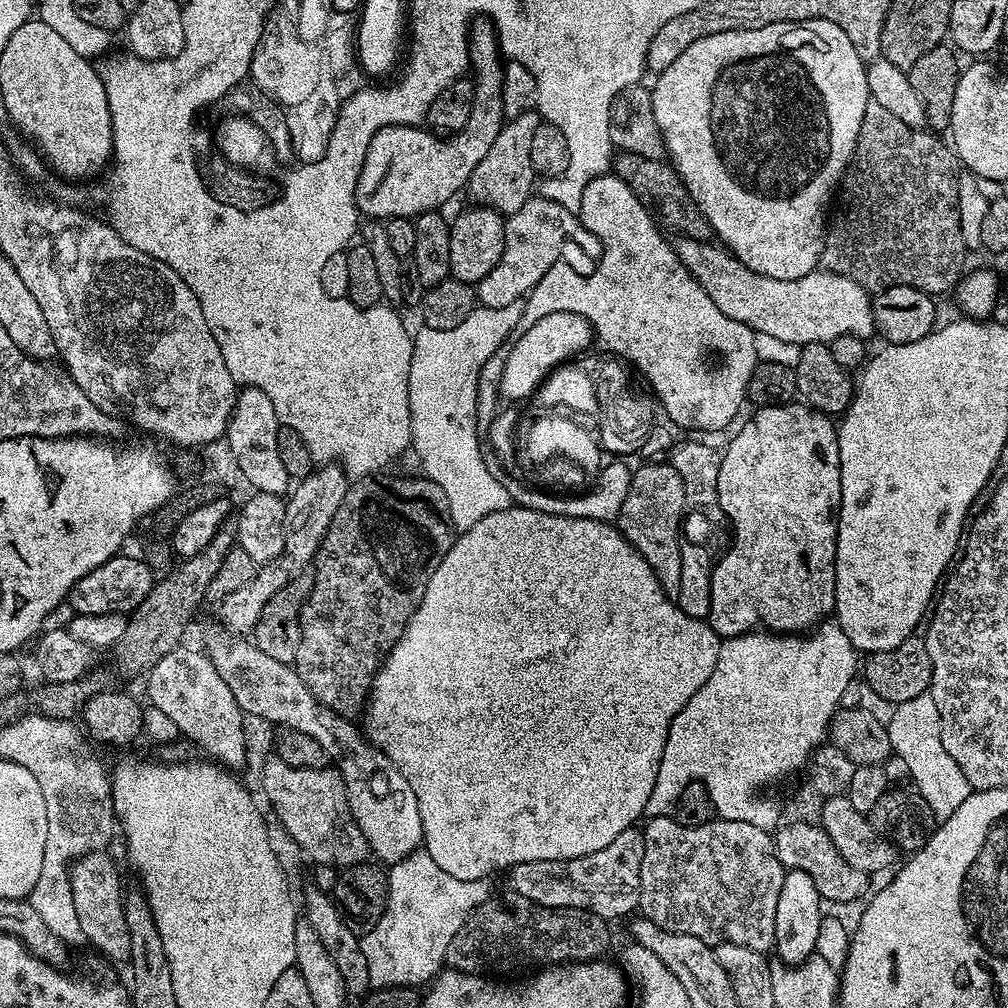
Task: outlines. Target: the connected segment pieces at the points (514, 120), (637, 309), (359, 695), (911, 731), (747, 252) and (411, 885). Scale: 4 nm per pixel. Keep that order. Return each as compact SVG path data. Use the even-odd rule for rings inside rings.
M533 110L511 117L505 123L498 138L494 138L494 146L490 146L486 158L478 162L474 174L468 179L467 195L472 195L477 205L495 208L501 214L511 214L522 210L522 206L534 195L534 185L538 177L530 162L530 145L534 139L534 130L541 122L539 111Z
M605 174L594 178L590 182L588 195L584 198L582 216L587 221L586 227L588 231L593 232L604 244L604 252L599 256L597 263L600 265L589 276L583 276L582 273L575 272L570 265L564 264L564 262L558 262L554 266L550 266L550 270L546 270L546 274L542 274L540 281L532 287L532 291L528 293L524 300L522 318L518 318L516 332L522 333L530 330L530 326L534 326L534 322L538 322L538 318L546 318L546 314L562 314L563 312L566 314L578 314L592 323L595 339L597 341L601 340L612 351L609 353L623 358L629 365L634 366L635 371L643 377L648 387L656 393L660 400L660 405L664 407L667 419L673 425L676 423L680 428L697 428L700 432L716 432L719 428L726 427L739 414L740 407L746 404L750 374L754 374L758 363L754 354L756 333L751 328L747 328L742 322L734 322L734 318L726 318L726 314L722 314L722 310L718 310L718 306L714 306L714 302L710 302L710 294L706 294L706 290L702 290L702 286L690 274L690 270L682 264L675 247L670 243L670 240L663 236L665 233L662 231L661 225L654 219L648 207L636 197L634 190L630 190L626 186L626 182L619 180L616 175Z
M420 474L409 480L380 479L384 478L360 478L349 483L346 498L342 498L342 506L338 506L338 514L334 514L316 552L316 581L300 611L296 673L320 704L349 718L365 707L386 649L402 638L434 570L452 549L454 539L450 506L442 486Z
M931 691L897 704L891 711L892 717L887 717L886 727L895 759L900 759L908 767L908 772L916 783L915 791L924 799L926 806L930 806L937 821L948 820L950 814L954 814L954 810L958 810L958 806L962 806L962 802L966 802L966 798L974 790L966 774L962 774L958 762L954 762L954 758L946 754L946 746L942 746L940 715L938 706L934 706Z
M825 20L726 30L722 34L698 38L698 42L693 42L675 62L666 66L666 70L659 72L655 79L656 85L651 85L650 88L654 102L654 118L658 121L658 130L662 130L664 135L667 159L682 178L686 190L690 190L690 198L694 198L694 202L708 219L715 239L743 264L750 266L750 270L766 274L766 278L793 280L817 271L826 235L824 211L827 208L829 211L830 201L837 191L849 160L852 159L852 149L856 146L870 99L868 69L858 50L854 50L854 42L850 42L850 38L846 38L846 34L842 34L842 30L834 26L834 22Z
M424 850L412 852L387 869L388 905L374 930L363 933L366 966L372 968L370 985L378 988L416 988L427 985L445 967L446 946L479 904L494 895L492 880L454 878Z

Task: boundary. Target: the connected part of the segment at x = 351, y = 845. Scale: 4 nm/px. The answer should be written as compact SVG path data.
M269 758L260 772L260 784L273 814L280 819L289 838L312 859L313 865L325 864L343 870L369 859L367 840L352 820L344 779L335 767L295 768Z

